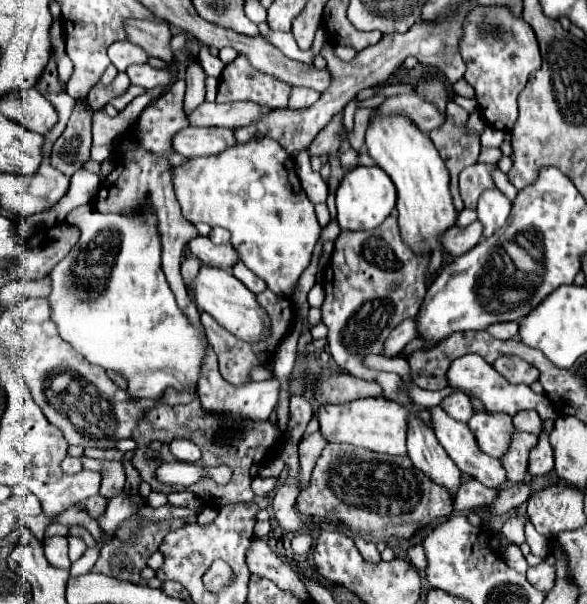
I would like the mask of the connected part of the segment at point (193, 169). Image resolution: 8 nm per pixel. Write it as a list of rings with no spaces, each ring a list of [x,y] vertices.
[[[255,137],[247,143],[235,143],[217,155],[193,157],[185,165],[171,167],[171,175],[183,217],[193,225],[207,223],[211,227],[225,227],[231,233],[231,245],[239,259],[259,275],[271,291],[277,295],[291,295],[299,275],[311,263],[321,227],[315,217],[315,205],[303,191],[287,151],[271,137]]]

